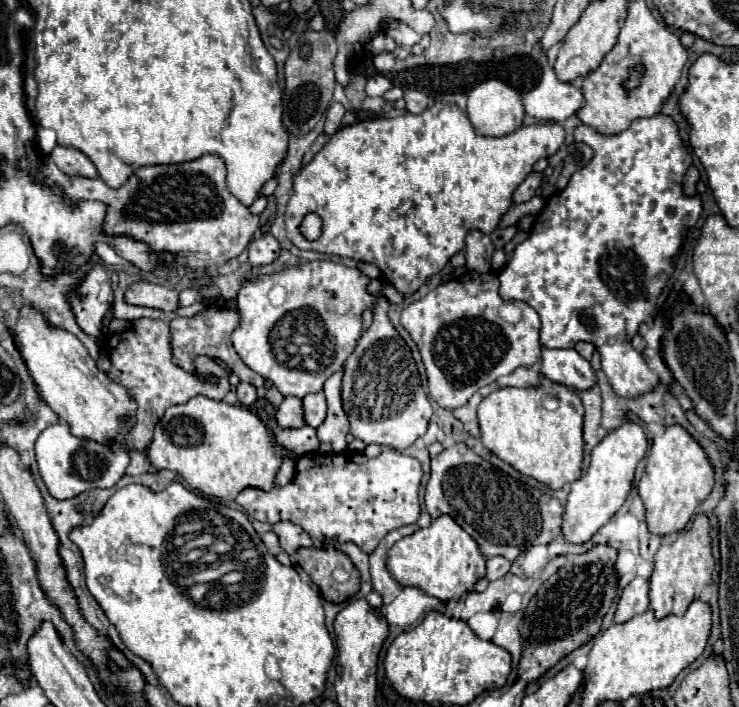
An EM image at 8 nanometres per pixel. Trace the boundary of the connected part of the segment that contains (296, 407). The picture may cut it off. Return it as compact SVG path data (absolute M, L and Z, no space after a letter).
M286 396L276 412L276 420L280 428L302 428L304 422L304 408L298 396Z

